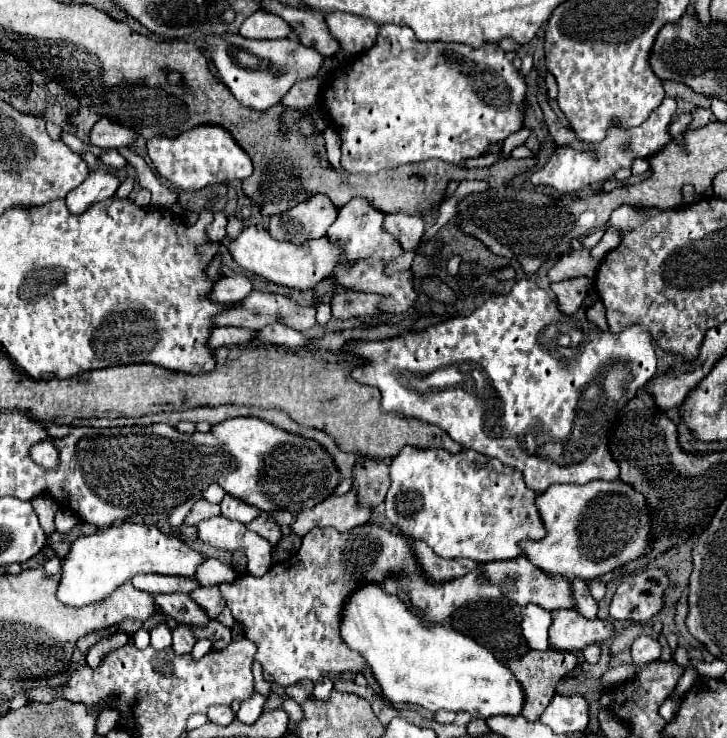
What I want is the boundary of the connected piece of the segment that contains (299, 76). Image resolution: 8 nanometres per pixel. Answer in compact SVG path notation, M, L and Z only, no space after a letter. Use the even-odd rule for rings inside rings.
M211 35L207 37L207 53L213 57L215 67L221 75L221 81L229 87L229 91L235 95L239 103L251 109L265 111L273 105L277 105L289 89L303 79L319 77L321 79L321 69L325 65L325 57L319 51L313 51L305 47L297 39L279 39L279 41L257 41L257 39L245 39L241 35Z

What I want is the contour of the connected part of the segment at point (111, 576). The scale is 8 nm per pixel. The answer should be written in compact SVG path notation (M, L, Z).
M123 521L73 541L69 555L63 559L57 597L65 605L83 607L105 599L113 589L117 589L123 581L133 579L137 573L195 577L201 561L205 561L205 553L189 547L179 537L165 533L155 525Z

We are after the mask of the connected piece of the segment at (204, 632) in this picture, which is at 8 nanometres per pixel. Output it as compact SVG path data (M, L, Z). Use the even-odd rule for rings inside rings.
M213 619L207 627L191 627L193 631L195 631L195 637L197 639L203 639L203 637L209 637L209 639L213 639L215 643L213 643L213 649L223 649L223 647L227 647L231 641L233 641L233 637L231 637L231 629L229 627L225 627L223 623L219 623L217 619Z

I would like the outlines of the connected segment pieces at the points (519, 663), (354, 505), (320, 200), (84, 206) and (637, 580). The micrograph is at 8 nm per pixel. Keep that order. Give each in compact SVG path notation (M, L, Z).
M549 647L547 651L533 651L531 649L531 651L527 651L525 655L521 655L517 659L505 661L505 665L513 671L513 675L519 679L519 683L521 683L521 687L525 691L525 711L521 715L527 717L529 721L537 721L539 715L549 705L549 701L553 699L559 679L575 669L577 657L571 651L557 651L557 649Z
M357 491L345 495L331 495L313 509L305 509L297 515L291 529L297 535L305 535L313 527L335 527L337 531L349 531L357 525L365 525L373 509L359 505Z
M315 195L307 203L299 203L289 211L291 211L291 221L269 225L269 233L273 239L293 241L293 243L319 239L327 233L327 229L335 221L335 207L325 195Z
M95 169L89 173L89 177L77 189L73 189L65 197L67 209L73 211L75 215L79 215L79 213L87 211L93 203L113 197L115 191L119 189L119 185L121 185L121 179L115 171Z
M647 569L627 577L611 601L613 619L649 621L663 609L663 595L671 581L663 569Z

